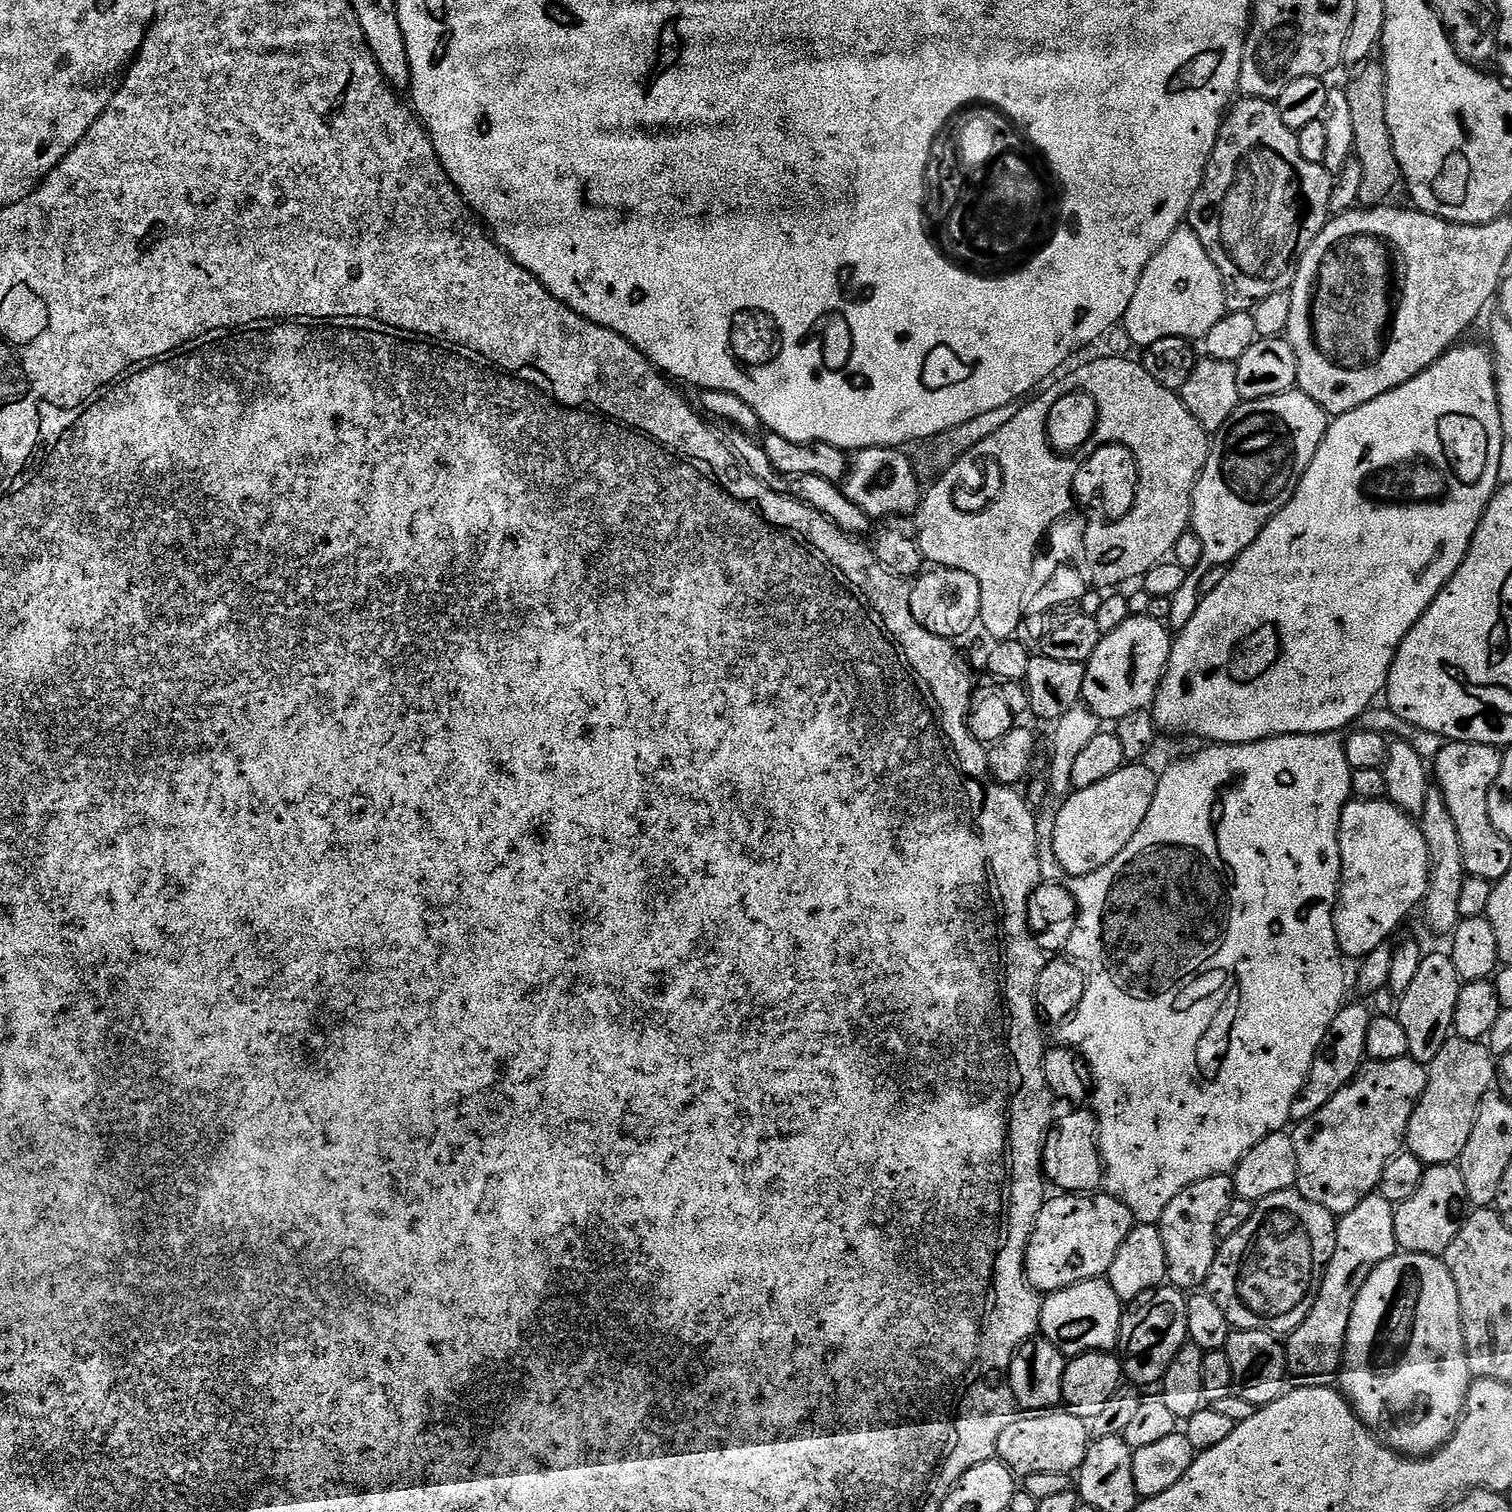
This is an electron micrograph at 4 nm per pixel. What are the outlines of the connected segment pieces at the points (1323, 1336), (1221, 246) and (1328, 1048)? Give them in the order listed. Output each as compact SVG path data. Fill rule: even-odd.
M1373 1194L1362 1198L1350 1214L1339 1217L1336 1226L1334 1254L1328 1263L1320 1294L1310 1314L1293 1332L1287 1333L1288 1370L1294 1377L1324 1378L1327 1372L1335 1373L1344 1359L1344 1339L1350 1324L1350 1310L1372 1271L1382 1262L1396 1255L1398 1245L1394 1234L1395 1207L1385 1196Z
M1240 98L1231 105L1220 125L1212 157L1204 171L1204 181L1194 194L1186 217L1187 227L1198 234L1206 254L1210 254L1224 280L1224 307L1228 312L1251 312L1262 298L1291 289L1298 266L1306 250L1310 250L1310 242L1314 242L1328 224L1333 187L1333 173L1327 172L1323 164L1306 162L1306 158L1302 158L1296 132L1282 122L1282 114L1278 114L1273 101ZM1282 176L1298 178L1282 186ZM1228 184L1234 190L1222 192L1222 186Z
M1348 1002L1340 1009L1334 1022L1330 1022L1330 1030L1326 1030L1326 1038L1322 1038L1322 1046L1314 1058L1314 1066L1310 1066L1308 1081L1292 1103L1293 1121L1305 1120L1310 1118L1310 1114L1322 1110L1322 1106L1326 1106L1326 1102L1330 1102L1330 1098L1334 1098L1334 1094L1342 1090L1342 1086L1346 1086L1356 1077L1357 1070L1365 1063L1368 1055L1366 1034L1370 1031L1372 1017L1373 1013L1368 1012L1366 1005Z

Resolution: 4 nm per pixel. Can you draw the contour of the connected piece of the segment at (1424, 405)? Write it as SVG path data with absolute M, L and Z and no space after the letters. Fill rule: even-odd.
M1463 344L1449 348L1422 374L1410 378L1410 382L1406 382L1402 386L1374 398L1374 402L1366 402L1366 406L1358 406L1346 414L1335 417L1329 423L1326 434L1322 438L1322 446L1318 446L1318 454L1314 454L1314 462L1310 462L1310 466L1305 470L1303 478L1300 479L1298 486L1292 492L1290 502L1286 502L1286 506L1282 506L1282 510L1278 510L1274 514L1274 518L1270 518L1270 522L1264 524L1264 529L1258 534L1258 538L1254 538L1252 545L1246 550L1242 550L1239 558L1227 565L1226 571L1223 573L1225 576L1209 592L1207 589L1201 595L1198 610L1194 610L1194 618L1190 618L1190 622L1186 622L1186 626L1175 633L1172 641L1172 653L1168 659L1168 669L1164 671L1160 689L1157 690L1156 698L1152 701L1150 709L1157 729L1164 731L1165 728L1168 732L1185 732L1188 736L1197 736L1198 739L1204 740L1200 742L1211 742L1213 745L1253 744L1259 740L1269 740L1275 736L1297 736L1298 734L1322 734L1323 732L1340 734L1349 726L1352 726L1347 726L1347 724L1354 723L1371 706L1372 699L1379 692L1381 695L1387 689L1388 675L1392 669L1392 663L1406 638L1406 634L1410 634L1410 630L1420 621L1422 614L1432 605L1437 594L1448 585L1449 578L1458 570L1460 563L1467 558L1468 547L1478 530L1478 522L1484 517L1486 506L1492 500L1497 488L1501 487L1502 484L1498 474L1498 466L1502 462L1504 435L1502 434L1502 414L1498 414L1498 394L1496 393L1496 375L1492 365L1492 354L1487 347L1479 348L1476 344Z

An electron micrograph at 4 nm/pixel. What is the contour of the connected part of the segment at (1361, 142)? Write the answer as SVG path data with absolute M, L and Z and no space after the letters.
M1369 62L1355 73L1346 91L1350 102L1350 115L1354 126L1354 159L1362 166L1362 190L1358 201L1364 208L1379 208L1384 200L1401 183L1398 158L1394 154L1394 142L1390 138L1390 126L1386 122L1386 78L1380 62Z

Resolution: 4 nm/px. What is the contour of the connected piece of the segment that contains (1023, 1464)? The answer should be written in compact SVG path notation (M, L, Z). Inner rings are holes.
M1064 1406L1017 1411L998 1438L996 1456L1020 1478L1030 1474L1079 1473L1090 1443L1089 1425L1087 1428L1080 1416L1083 1415L1079 1411Z

